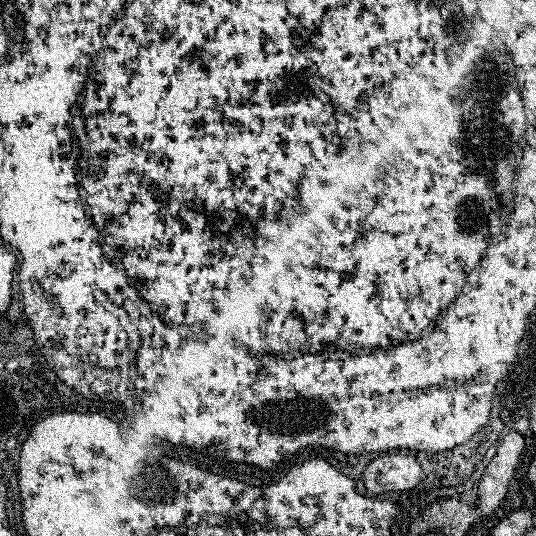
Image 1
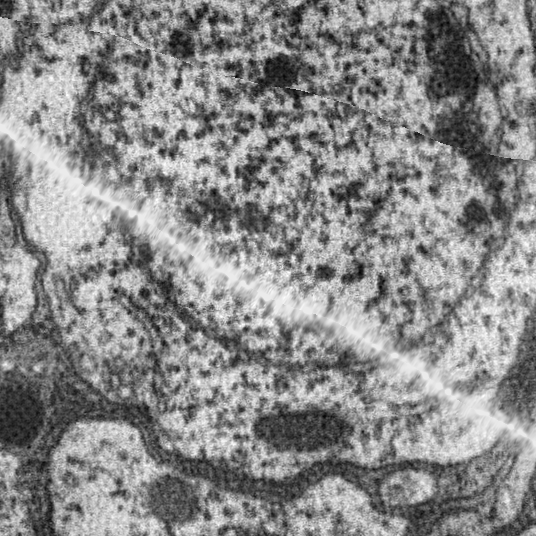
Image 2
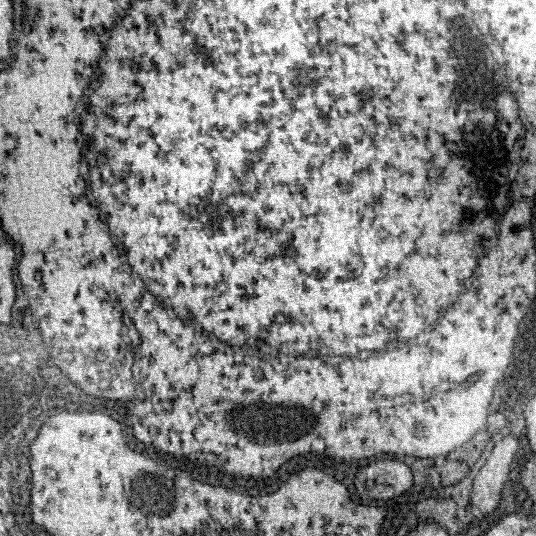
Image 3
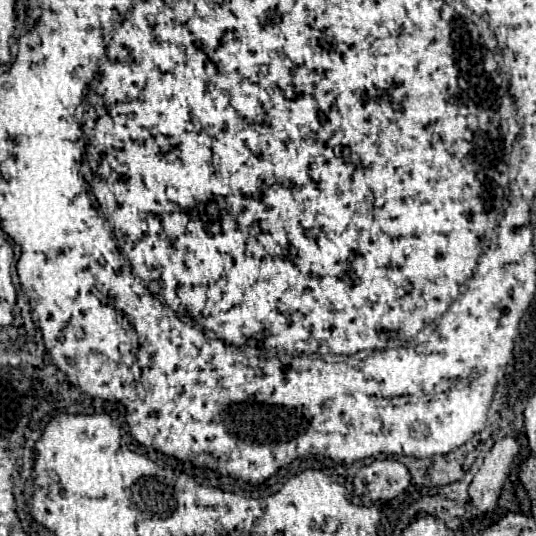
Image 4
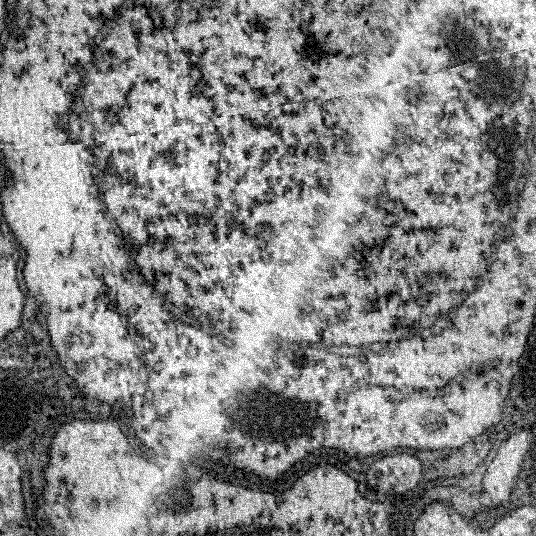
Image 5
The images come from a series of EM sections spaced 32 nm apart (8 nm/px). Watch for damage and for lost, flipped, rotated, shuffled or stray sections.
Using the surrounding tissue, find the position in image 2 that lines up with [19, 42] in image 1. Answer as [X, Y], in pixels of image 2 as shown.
[29, 35]

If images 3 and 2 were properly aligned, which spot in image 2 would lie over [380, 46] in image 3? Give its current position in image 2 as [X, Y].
[358, 38]

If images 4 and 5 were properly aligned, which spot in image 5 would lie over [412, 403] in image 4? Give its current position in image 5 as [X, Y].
[427, 396]

